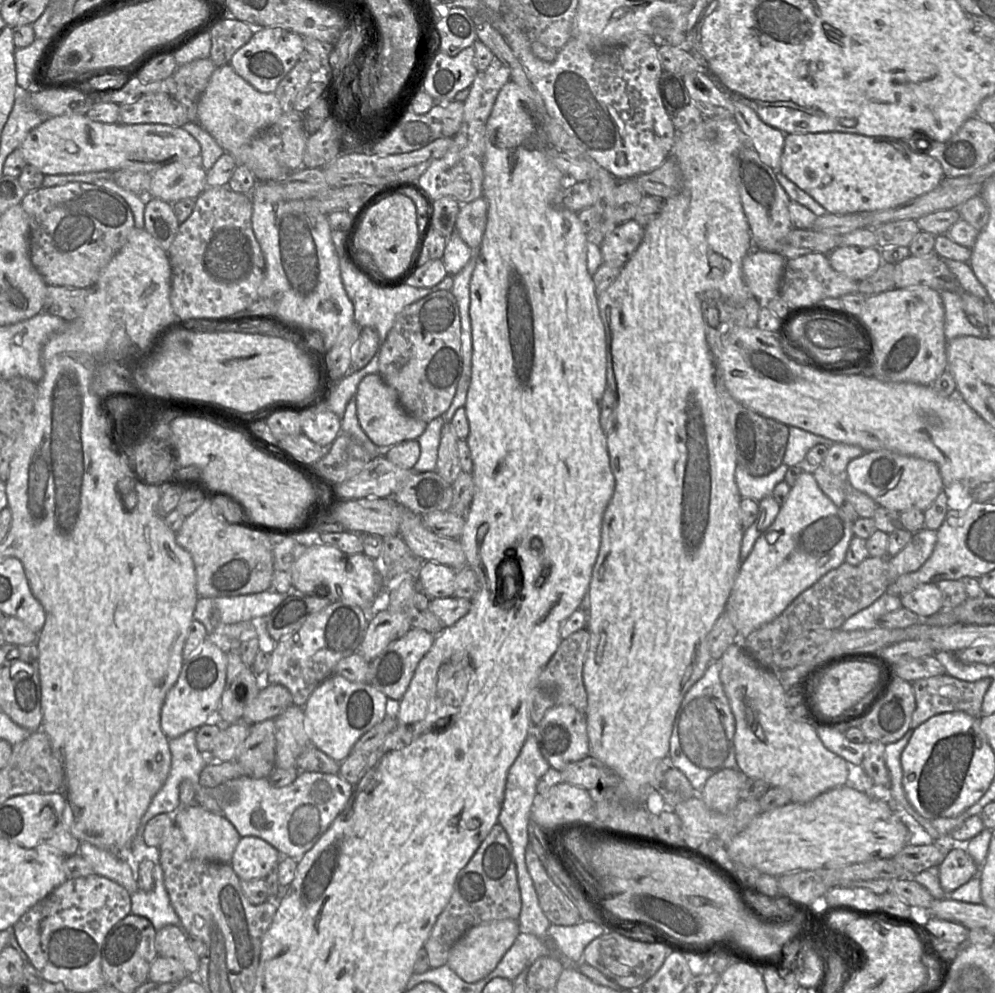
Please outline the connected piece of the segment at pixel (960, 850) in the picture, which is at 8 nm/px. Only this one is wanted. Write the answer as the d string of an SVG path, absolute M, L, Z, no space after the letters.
M953 845L944 861L938 866L939 882L946 894L950 894L978 875L979 867L964 845Z

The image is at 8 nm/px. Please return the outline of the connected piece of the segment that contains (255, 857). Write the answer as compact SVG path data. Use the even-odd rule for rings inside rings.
M241 837L231 860L231 866L241 880L264 879L283 856L261 838Z

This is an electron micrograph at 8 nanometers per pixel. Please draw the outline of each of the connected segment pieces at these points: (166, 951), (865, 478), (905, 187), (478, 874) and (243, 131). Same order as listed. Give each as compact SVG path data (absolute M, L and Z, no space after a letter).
M166 925L156 931L155 947L158 955L175 958L182 963L189 977L196 977L199 960L189 945L189 939L181 926Z
M888 450L865 452L851 460L846 468L846 478L855 489L870 496L879 506L898 512L912 508L925 511L944 489L937 464Z
M845 132L786 135L780 171L823 206L827 213L840 215L872 213L898 207L934 190L944 178L944 171L938 160L924 153L913 152L905 140Z
M496 823L467 865L459 872L451 898L424 944L430 968L446 965L452 946L472 927L490 921L515 919L521 912L516 863L505 829Z
M230 64L217 67L197 105L198 123L225 152L236 152L282 115L275 93L261 93L238 75Z

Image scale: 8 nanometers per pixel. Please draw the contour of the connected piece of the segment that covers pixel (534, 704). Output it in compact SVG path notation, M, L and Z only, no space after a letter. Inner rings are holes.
M587 628L581 629L562 639L556 652L542 670L529 692L529 717L532 726L537 725L545 712L555 706L571 705L579 712L587 709L587 693L583 683L583 667L587 656L590 633Z

